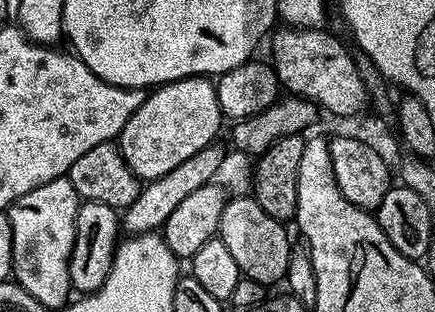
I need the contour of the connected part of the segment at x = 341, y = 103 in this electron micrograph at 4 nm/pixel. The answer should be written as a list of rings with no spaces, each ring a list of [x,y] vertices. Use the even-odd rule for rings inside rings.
[[[323,28],[282,29],[276,29],[270,35],[269,43],[271,42],[272,60],[270,59],[270,61],[273,63],[275,76],[279,79],[280,87],[284,91],[290,92],[294,97],[306,99],[318,107],[320,111],[328,110],[329,113],[336,114],[339,118],[351,118],[354,114],[361,113],[366,106],[368,109],[367,89],[357,72],[357,64],[355,63],[352,51],[349,52],[343,47],[341,39],[334,38],[333,35],[319,30]]]

